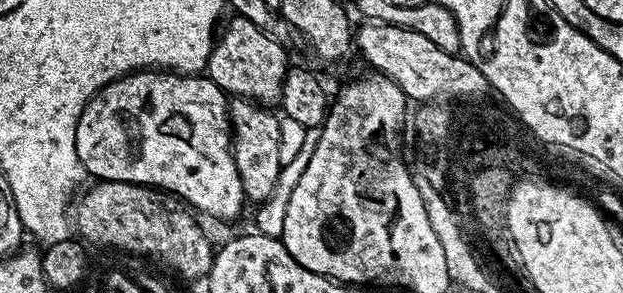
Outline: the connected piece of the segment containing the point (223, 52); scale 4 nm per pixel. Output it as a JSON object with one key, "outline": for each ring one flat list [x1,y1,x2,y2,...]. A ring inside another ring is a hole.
{"outline":[[230,17,230,22,220,31,209,57,207,77,226,95,249,98,262,104,280,103,285,75,291,69,286,47,280,46,267,32,255,28,251,20]]}

